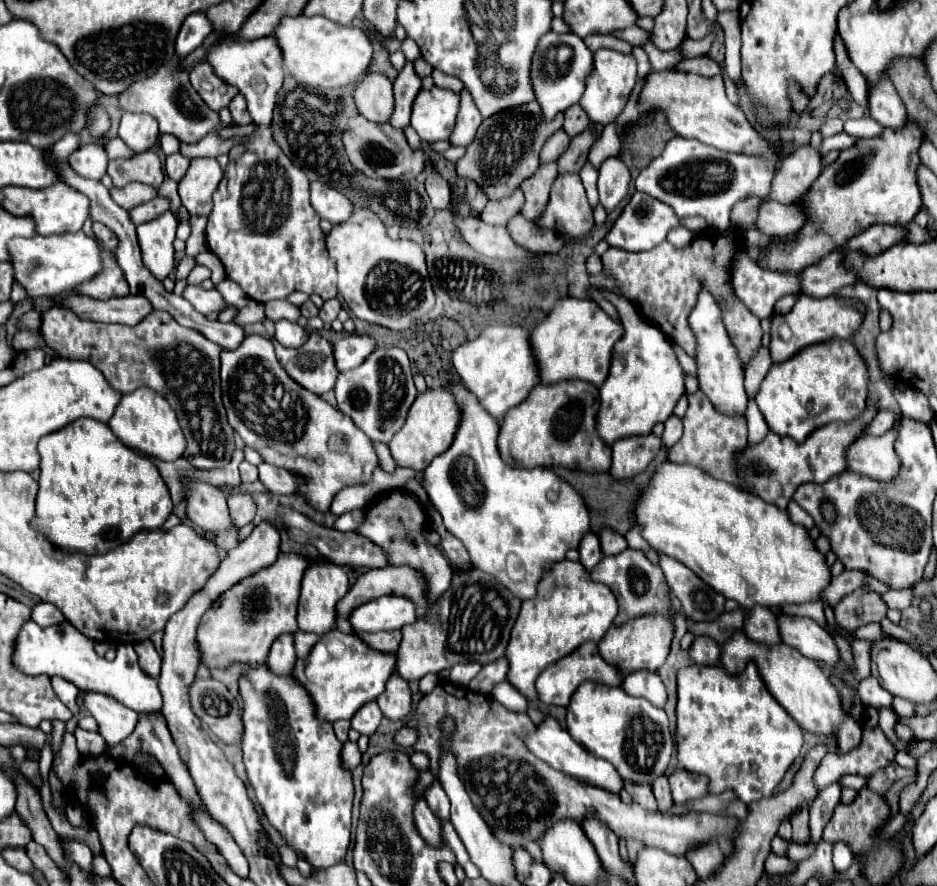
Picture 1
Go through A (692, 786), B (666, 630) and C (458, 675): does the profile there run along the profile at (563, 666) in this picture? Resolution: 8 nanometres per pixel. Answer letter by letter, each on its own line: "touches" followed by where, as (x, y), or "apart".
A: apart
B: touches (608, 662)
C: apart

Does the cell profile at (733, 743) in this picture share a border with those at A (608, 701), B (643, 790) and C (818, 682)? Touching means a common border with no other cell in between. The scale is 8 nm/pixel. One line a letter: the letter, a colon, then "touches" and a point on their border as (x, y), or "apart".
A: touches (674, 741)
B: apart
C: touches (765, 686)

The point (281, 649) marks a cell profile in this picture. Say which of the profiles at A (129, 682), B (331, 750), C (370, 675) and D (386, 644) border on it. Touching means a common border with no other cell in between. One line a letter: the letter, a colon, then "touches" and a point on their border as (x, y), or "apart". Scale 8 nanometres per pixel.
A: apart
B: touches (274, 672)
C: touches (293, 665)
D: apart

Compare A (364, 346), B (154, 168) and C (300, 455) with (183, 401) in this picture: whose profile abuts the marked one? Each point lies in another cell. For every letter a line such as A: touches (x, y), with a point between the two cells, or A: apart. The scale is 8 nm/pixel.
A: apart
B: apart
C: touches (221, 394)

